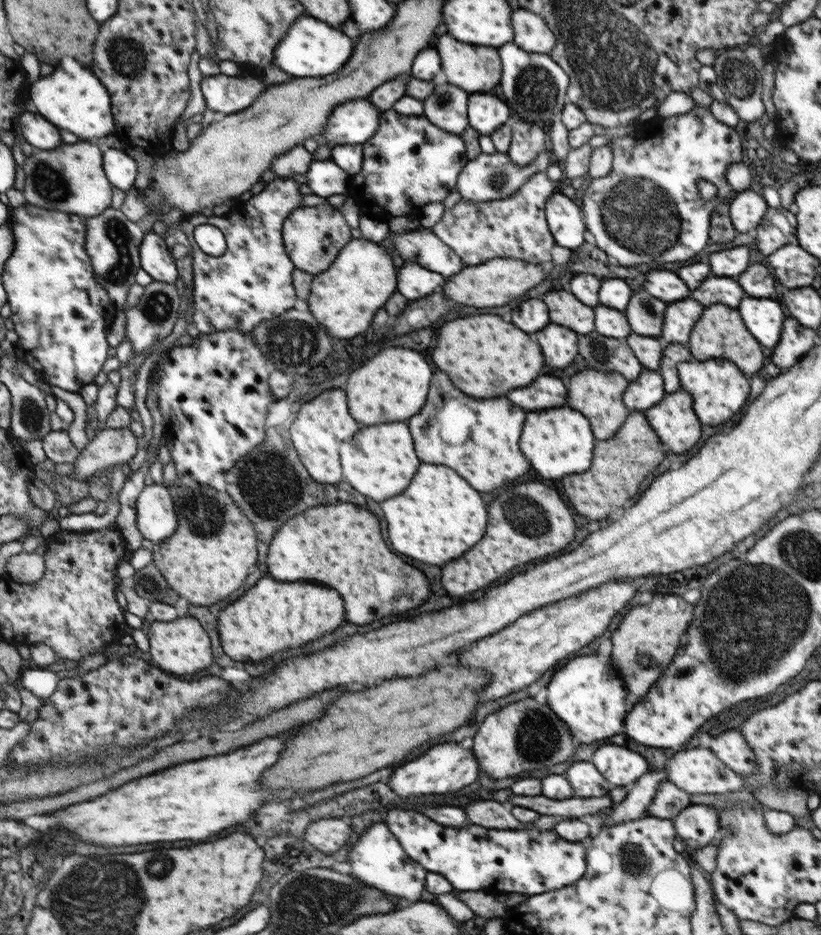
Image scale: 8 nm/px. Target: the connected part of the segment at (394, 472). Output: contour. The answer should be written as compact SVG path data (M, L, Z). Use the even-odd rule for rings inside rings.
M404 422L368 426L356 432L352 440L340 446L340 462L342 462L344 480L360 494L376 502L382 502L386 498L392 498L394 494L404 492L420 466L420 460L416 458L416 452L414 452L410 430Z

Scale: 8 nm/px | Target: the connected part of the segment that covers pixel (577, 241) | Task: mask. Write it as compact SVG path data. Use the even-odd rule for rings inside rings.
M554 192L545 204L545 217L555 244L564 248L582 246L586 220L580 206L567 195Z

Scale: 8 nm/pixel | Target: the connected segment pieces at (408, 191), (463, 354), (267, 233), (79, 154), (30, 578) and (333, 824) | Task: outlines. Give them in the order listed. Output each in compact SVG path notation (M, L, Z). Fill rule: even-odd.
M393 108L389 111L383 112L380 115L380 122L377 126L376 134L370 138L366 143L362 144L363 156L362 156L362 169L358 175L353 175L350 178L350 185L354 186L354 197L356 198L357 205L368 205L372 206L382 206L389 217L395 216L406 216L412 208L423 208L430 203L440 203L443 202L447 196L457 188L457 178L460 172L464 169L464 166L469 162L468 157L466 157L466 148L464 142L461 140L460 135L454 135L448 133L435 124L432 124L424 115L422 116L404 116L403 114L398 114Z
M494 314L458 318L444 324L438 332L438 348L432 352L432 360L452 378L456 388L474 398L494 398L528 386L544 368L540 346L526 332Z
M277 178L270 181L260 192L250 198L238 210L223 216L205 216L201 213L184 218L184 228L192 246L193 294L194 294L194 324L204 334L214 334L214 330L241 330L251 332L263 320L270 320L280 316L287 310L294 309L298 300L294 285L295 272L292 259L288 256L283 243L283 224L288 215L302 207L302 192L300 192L297 178ZM199 224L212 224L219 228L227 242L227 249L220 256L211 256L204 253L194 240L193 230Z
M81 140L75 144L64 143L64 146L60 146L58 150L50 152L35 150L33 154L34 156L28 157L23 166L26 170L24 198L28 204L48 206L52 210L67 211L82 218L98 216L110 206L112 186L108 182L109 178L104 176L106 168L102 168L102 152L94 142ZM38 166L48 166L62 172L36 170Z
M21 553L11 556L5 564L6 577L18 583L33 583L45 573L45 560L36 553Z
M324 818L306 828L306 840L324 854L340 850L352 834L352 828L338 818Z

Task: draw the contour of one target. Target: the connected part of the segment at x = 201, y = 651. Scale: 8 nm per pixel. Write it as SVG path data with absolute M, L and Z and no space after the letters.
M192 616L178 618L174 622L152 622L148 628L148 640L150 640L151 660L156 666L171 674L192 674L208 668L214 662L210 650L210 638L200 626L200 622Z

